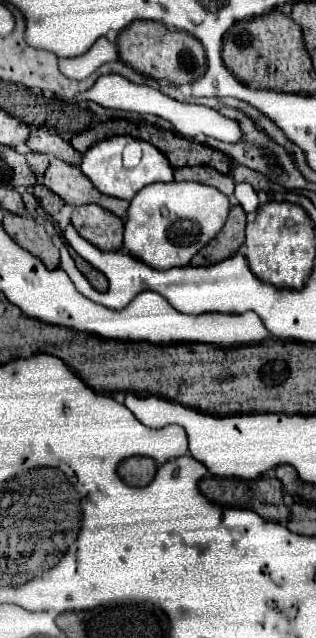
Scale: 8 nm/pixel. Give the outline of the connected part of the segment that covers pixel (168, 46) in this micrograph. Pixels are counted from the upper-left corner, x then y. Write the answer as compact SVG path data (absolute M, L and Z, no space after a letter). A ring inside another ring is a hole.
M147 20L133 22L119 34L117 46L119 46L119 58L127 66L155 80L169 80L171 84L187 84L199 80L207 70L205 50L203 46L199 50L197 38L179 30L167 30L163 24L157 22L147 22ZM199 66L201 66L201 76L199 76Z

